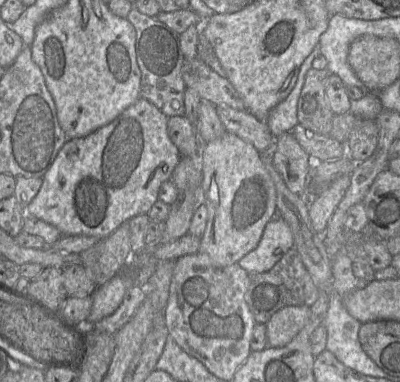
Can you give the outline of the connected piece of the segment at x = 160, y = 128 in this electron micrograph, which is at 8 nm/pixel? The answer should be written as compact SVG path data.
M140 97L109 124L91 134L68 139L42 177L42 185L24 213L55 226L62 236L84 235L106 238L123 222L148 214L158 200L160 186L171 179L181 154L169 137L168 118L155 105Z

